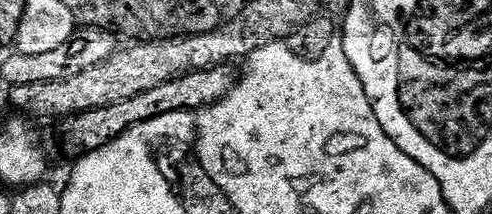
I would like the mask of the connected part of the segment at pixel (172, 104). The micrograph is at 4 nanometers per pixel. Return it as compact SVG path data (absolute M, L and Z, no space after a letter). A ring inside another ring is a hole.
M224 65L210 67L204 71L190 71L188 75L179 75L175 79L165 81L165 85L157 85L157 89L149 89L145 93L137 93L137 97L123 99L111 107L98 107L92 111L80 111L62 120L63 147L74 157L88 155L91 151L109 145L117 137L121 137L131 127L149 122L161 113L177 113L189 111L198 113L204 107L211 107L221 101L237 82L237 71L234 66Z

